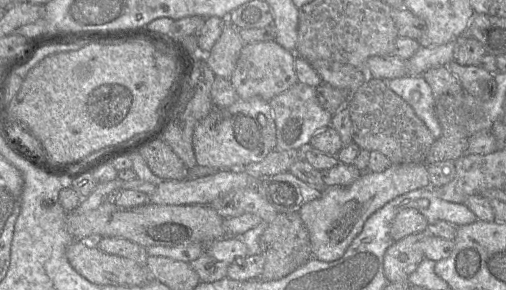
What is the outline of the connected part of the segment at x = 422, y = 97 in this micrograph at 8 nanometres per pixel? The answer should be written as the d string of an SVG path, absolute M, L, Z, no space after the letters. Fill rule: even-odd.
M404 76L386 80L390 90L406 101L425 123L435 140L442 135L441 125L435 115L434 98L430 85L421 76Z

